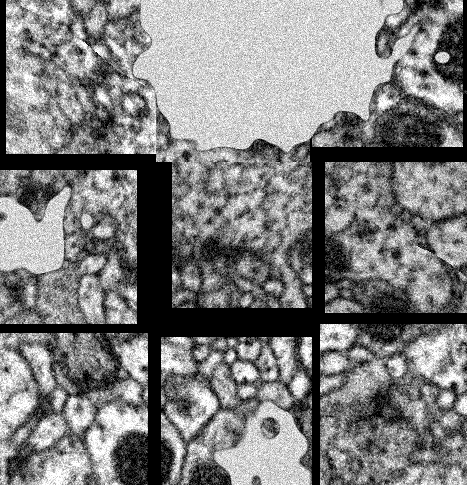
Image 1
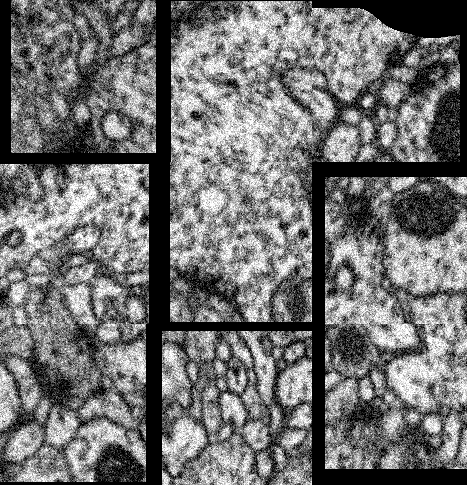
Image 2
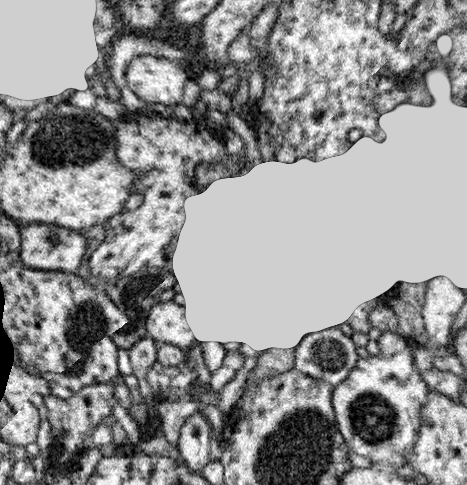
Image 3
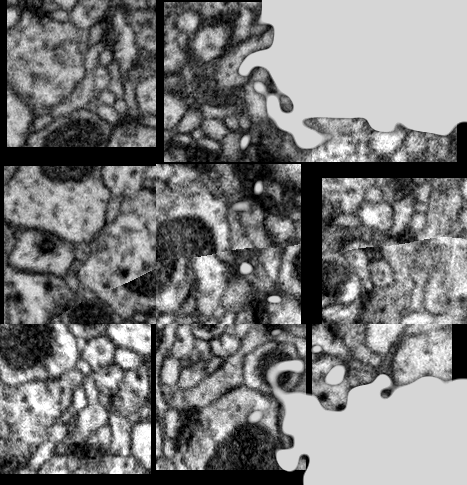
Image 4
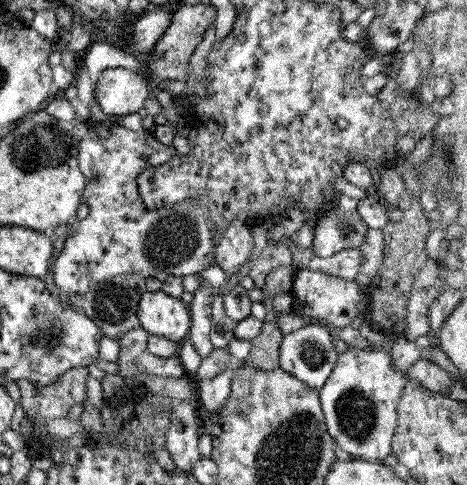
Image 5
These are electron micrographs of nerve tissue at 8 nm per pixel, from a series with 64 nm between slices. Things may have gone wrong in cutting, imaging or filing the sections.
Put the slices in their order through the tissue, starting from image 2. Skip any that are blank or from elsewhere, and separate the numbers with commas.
2, 1, 5, 3, 4

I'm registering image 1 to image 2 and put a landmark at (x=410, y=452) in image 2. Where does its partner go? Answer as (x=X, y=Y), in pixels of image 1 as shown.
(x=446, y=432)

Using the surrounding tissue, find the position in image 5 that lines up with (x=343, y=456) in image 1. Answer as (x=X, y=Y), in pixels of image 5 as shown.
(x=158, y=437)

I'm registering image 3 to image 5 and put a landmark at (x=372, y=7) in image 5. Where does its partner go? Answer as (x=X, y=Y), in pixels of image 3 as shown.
(x=412, y=4)

